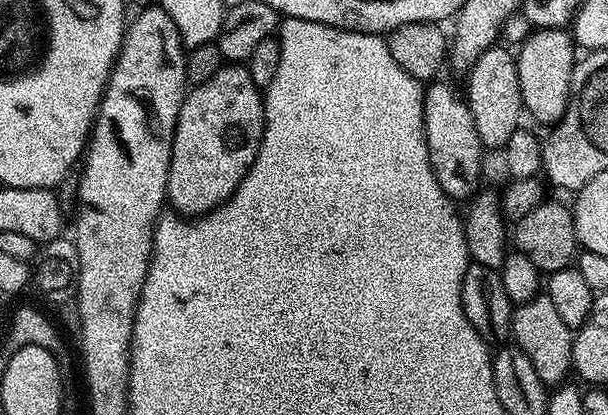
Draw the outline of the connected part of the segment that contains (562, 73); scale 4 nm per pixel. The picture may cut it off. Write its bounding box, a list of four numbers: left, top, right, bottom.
[515,28,578,126]

